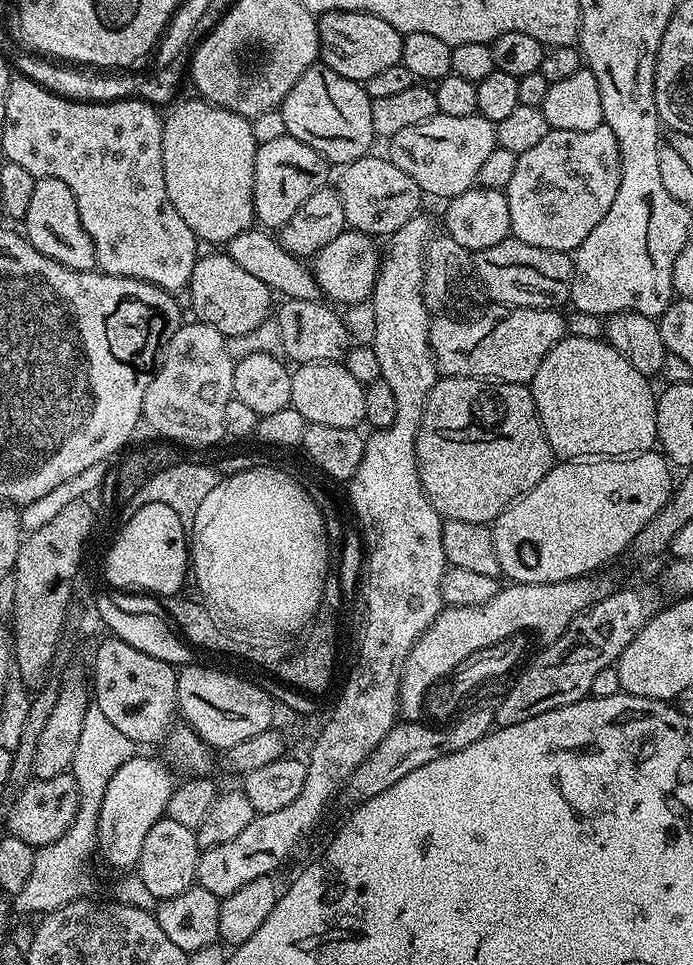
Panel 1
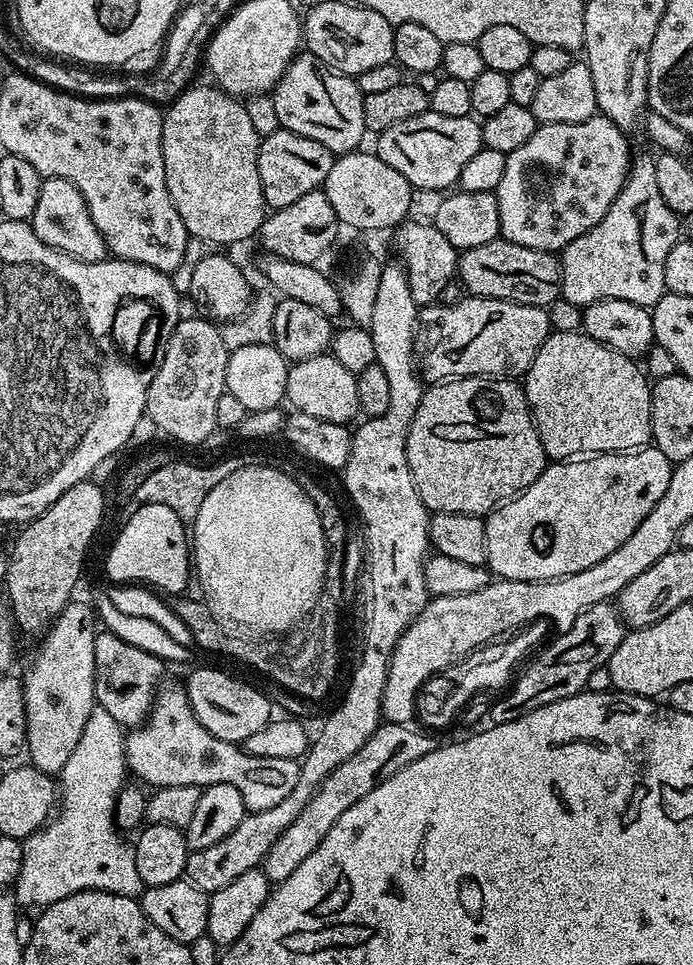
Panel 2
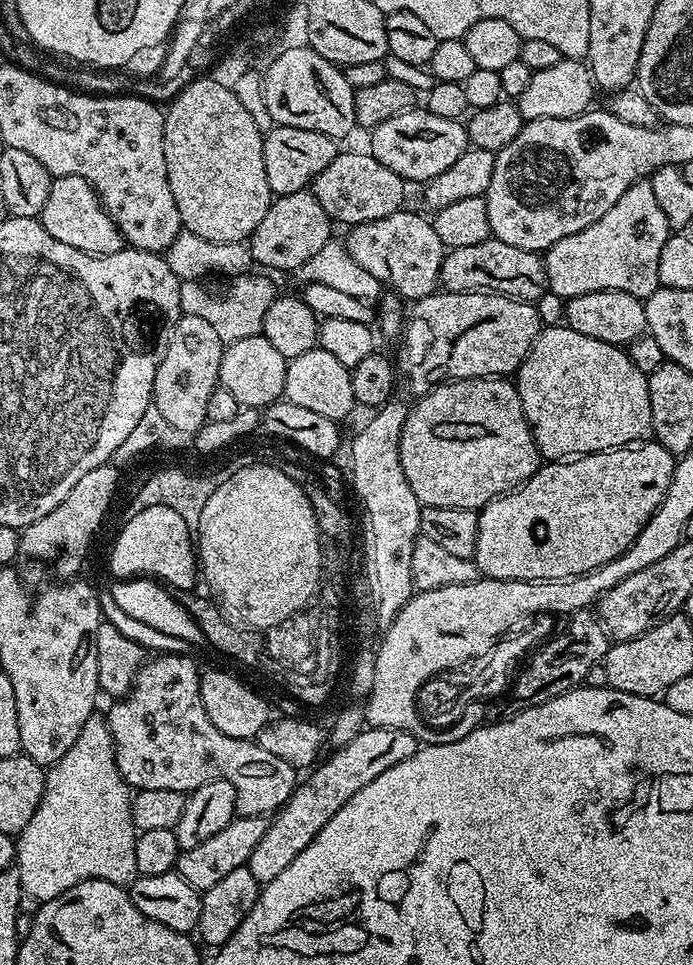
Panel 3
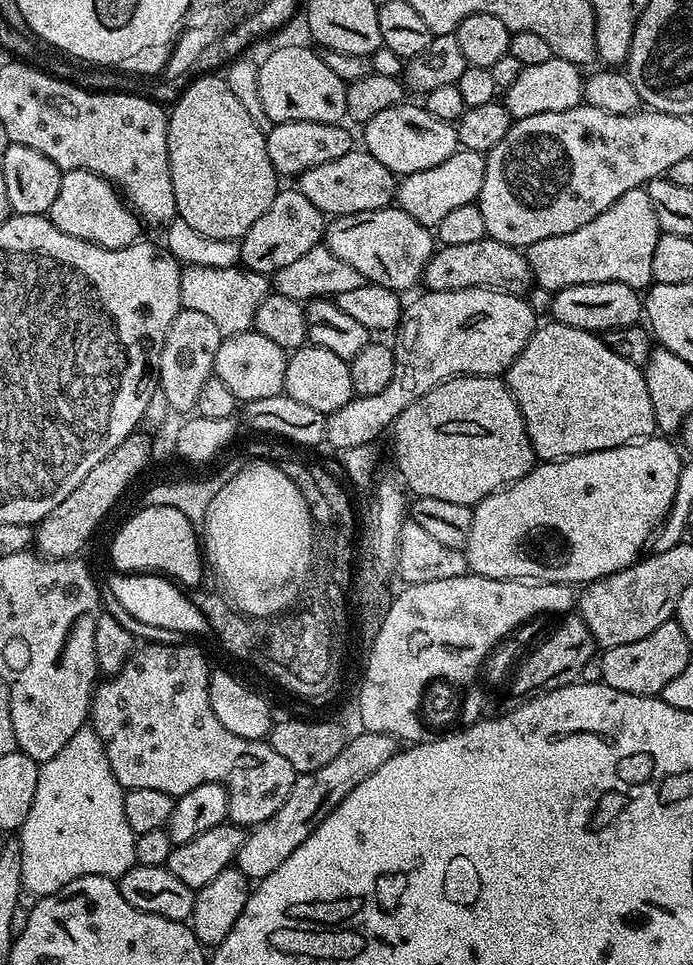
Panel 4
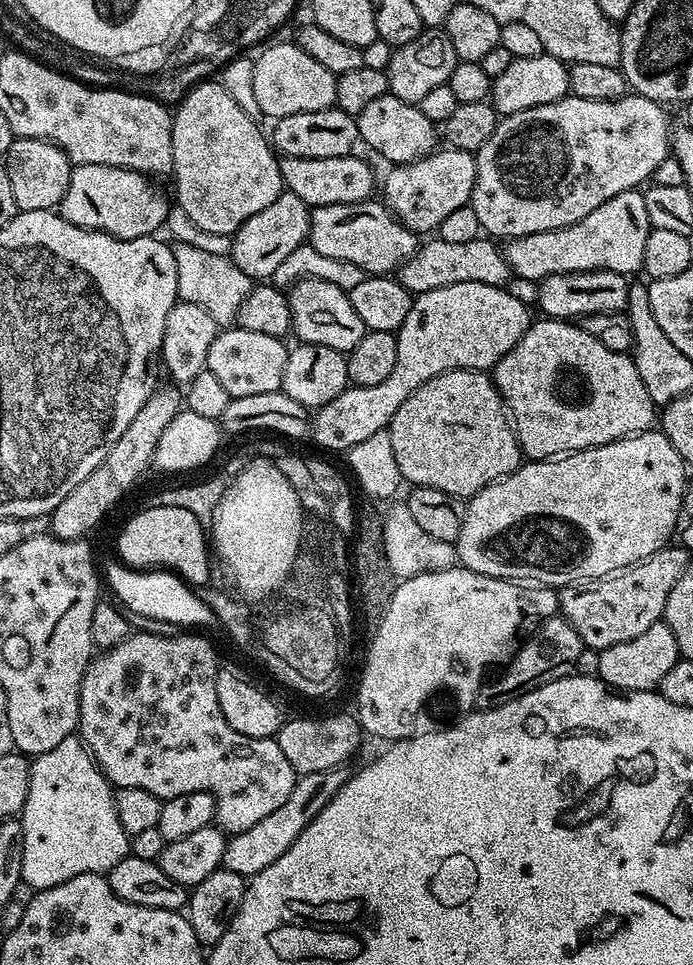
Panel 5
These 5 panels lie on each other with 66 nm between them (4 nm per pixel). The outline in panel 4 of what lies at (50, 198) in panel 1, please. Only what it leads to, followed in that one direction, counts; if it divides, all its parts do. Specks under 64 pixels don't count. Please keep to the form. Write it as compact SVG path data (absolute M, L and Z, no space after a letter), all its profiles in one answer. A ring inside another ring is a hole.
M70 170L61 175L58 198L54 198L54 206L46 215L62 234L72 234L103 248L125 248L137 243L136 235L142 229L140 217L128 207L116 185L86 170Z

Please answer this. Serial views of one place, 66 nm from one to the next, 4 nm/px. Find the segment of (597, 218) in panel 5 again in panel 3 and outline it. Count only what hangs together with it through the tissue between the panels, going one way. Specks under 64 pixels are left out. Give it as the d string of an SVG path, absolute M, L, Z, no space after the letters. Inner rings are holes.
M641 178L628 187L626 194L598 222L578 230L578 234L570 234L570 238L562 238L562 242L554 242L543 253L547 291L563 296L565 301L598 290L618 290L641 298L650 296L660 287L658 257L669 235L666 214L662 214L662 206L654 198L652 185Z

